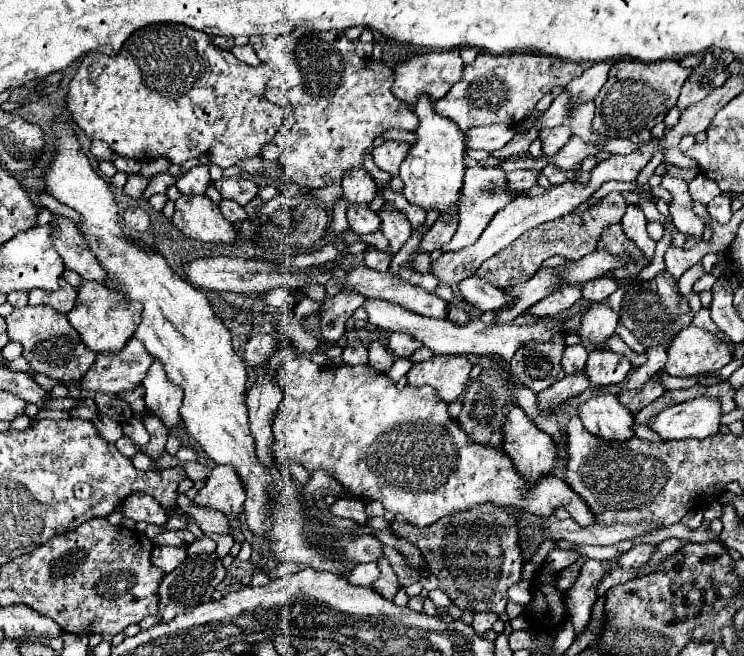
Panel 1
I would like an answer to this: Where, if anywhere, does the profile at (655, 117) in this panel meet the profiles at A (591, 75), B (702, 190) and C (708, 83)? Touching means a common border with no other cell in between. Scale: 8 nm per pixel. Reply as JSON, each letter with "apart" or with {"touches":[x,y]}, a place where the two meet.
{"A":{"touches":[606,80]},"B":"apart","C":{"touches":[681,87]}}

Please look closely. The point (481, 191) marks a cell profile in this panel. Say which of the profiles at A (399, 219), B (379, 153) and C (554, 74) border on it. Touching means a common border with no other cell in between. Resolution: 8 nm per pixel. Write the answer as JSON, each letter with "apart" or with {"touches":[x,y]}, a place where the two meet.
{"A":"apart","B":"apart","C":"apart"}

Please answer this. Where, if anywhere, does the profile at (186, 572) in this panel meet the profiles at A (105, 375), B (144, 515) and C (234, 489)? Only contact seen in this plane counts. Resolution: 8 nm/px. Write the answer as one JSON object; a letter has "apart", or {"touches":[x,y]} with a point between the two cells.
{"A":"apart","B":"apart","C":"apart"}

